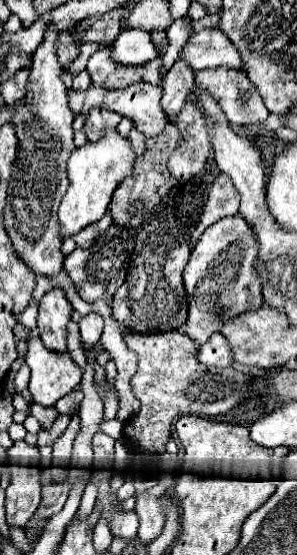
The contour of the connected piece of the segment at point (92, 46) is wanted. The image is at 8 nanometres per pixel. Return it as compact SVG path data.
M98 43L81 44L80 55L78 56L78 63L74 63L74 75L86 69L86 65L88 65L88 60L90 59L90 56L98 51L98 48Z

